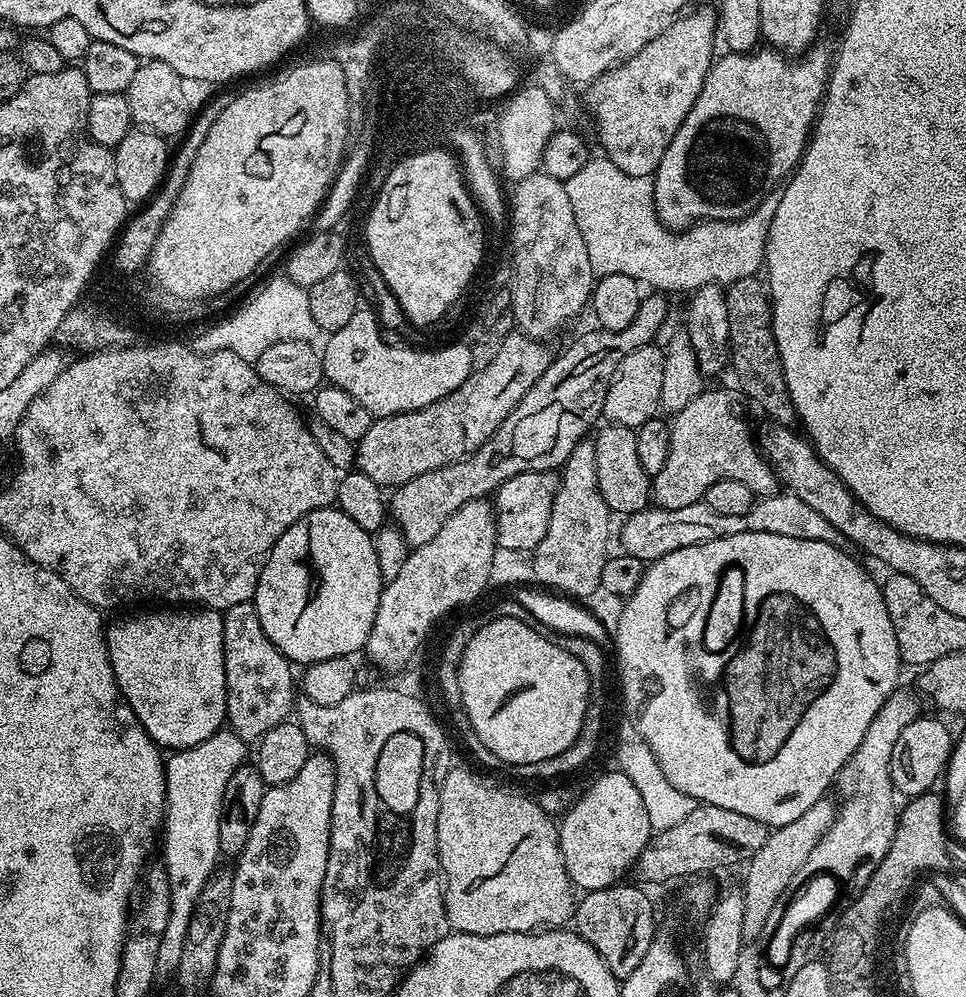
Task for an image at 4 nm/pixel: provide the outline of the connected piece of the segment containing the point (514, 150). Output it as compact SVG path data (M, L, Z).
M538 86L521 87L512 92L507 103L509 104L505 106L504 113L496 124L496 140L500 143L498 168L505 181L508 179L509 182L515 182L541 171L540 163L546 150L546 142L550 142L552 133L558 128L557 105Z

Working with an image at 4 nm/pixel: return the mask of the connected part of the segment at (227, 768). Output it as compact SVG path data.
M225 726L206 738L206 742L173 751L167 757L164 765L166 802L162 821L162 867L170 886L170 916L166 918L166 930L162 930L159 936L157 981L171 981L178 970L178 962L182 962L182 949L186 947L186 929L190 927L190 914L194 914L194 902L198 902L202 886L206 886L221 859L218 822L224 813L226 782L230 782L230 774L241 768L249 756L250 748L245 740L231 727Z

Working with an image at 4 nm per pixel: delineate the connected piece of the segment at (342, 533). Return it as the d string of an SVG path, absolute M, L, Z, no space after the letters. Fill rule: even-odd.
M333 506L306 514L278 538L260 571L254 603L266 638L289 662L307 666L326 658L351 657L352 652L367 645L374 614L378 614L381 587L373 533L362 530L358 522L350 522L344 512Z

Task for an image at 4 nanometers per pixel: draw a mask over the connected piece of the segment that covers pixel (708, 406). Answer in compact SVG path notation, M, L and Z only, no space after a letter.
M709 387L698 393L692 402L687 403L679 413L671 417L670 455L667 456L662 470L658 470L658 474L651 477L650 480L650 500L655 507L679 510L682 506L701 503L706 490L710 486L714 486L714 482L722 482L723 480L743 482L756 498L772 496L778 491L776 471L760 451L754 432L752 436L751 430L748 429L743 403L745 404L745 401L739 391L733 390L731 392L728 388L710 389Z

